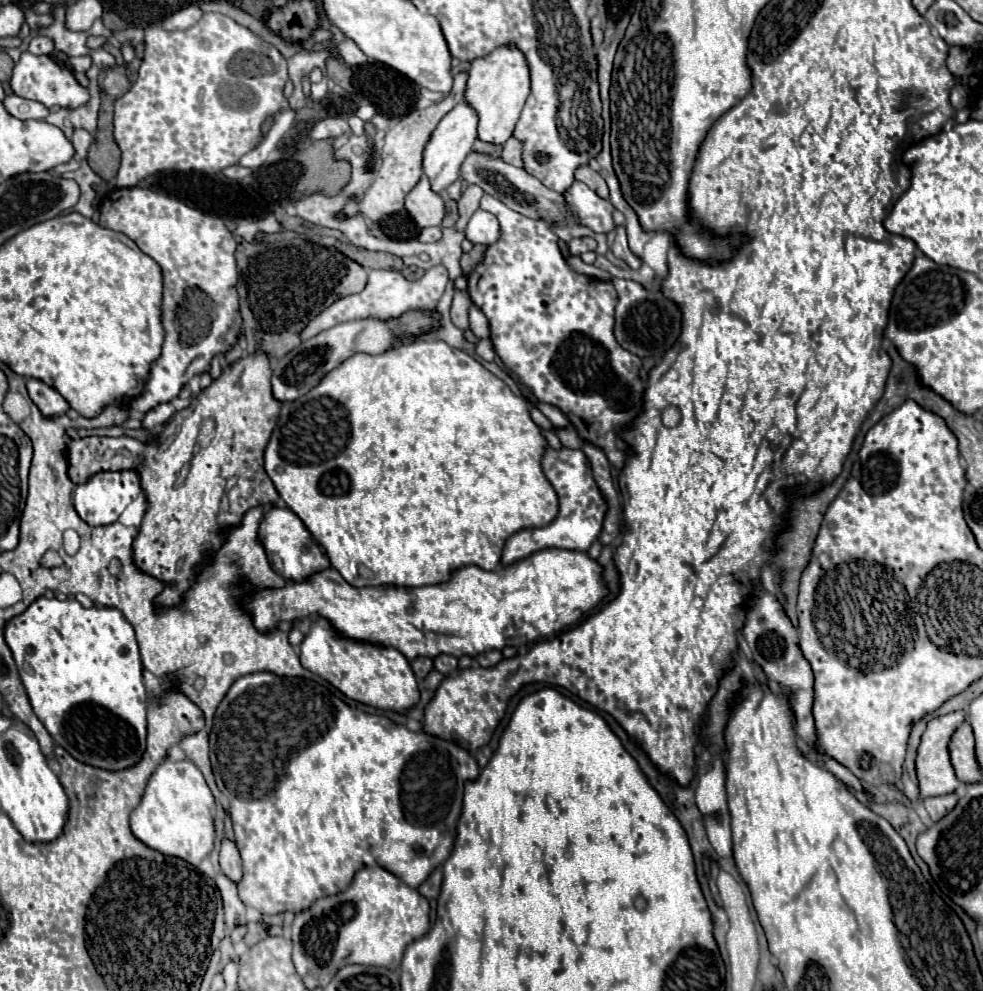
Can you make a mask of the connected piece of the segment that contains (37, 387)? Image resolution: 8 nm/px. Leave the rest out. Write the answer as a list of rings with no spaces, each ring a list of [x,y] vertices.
[[[29,377],[27,391],[29,391],[29,397],[33,399],[33,403],[39,407],[39,411],[45,417],[65,415],[69,411],[69,403],[63,399],[63,395],[59,395],[59,391],[55,391],[53,387],[49,387],[47,383],[43,383],[39,379]]]

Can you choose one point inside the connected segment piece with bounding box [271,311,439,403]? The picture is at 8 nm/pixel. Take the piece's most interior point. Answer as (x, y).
(302, 368)

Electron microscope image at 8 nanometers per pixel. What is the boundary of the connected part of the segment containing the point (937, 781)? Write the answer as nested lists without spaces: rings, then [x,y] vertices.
[[[955,711],[937,719],[931,719],[927,723],[927,729],[921,737],[921,745],[917,749],[917,759],[915,759],[915,769],[917,769],[917,779],[919,779],[919,797],[927,799],[927,797],[939,797],[939,795],[949,795],[959,787],[959,779],[955,777],[955,771],[951,767],[949,761],[949,739],[953,735],[953,731],[963,723],[965,713],[963,711]]]

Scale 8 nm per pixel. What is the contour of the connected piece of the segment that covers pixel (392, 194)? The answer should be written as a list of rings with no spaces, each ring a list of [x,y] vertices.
[[[459,73],[455,77],[455,83],[453,83],[453,89],[451,93],[424,109],[413,109],[409,115],[403,117],[394,117],[395,125],[393,129],[385,135],[385,145],[383,145],[383,165],[379,169],[379,175],[375,179],[375,183],[371,185],[371,189],[367,191],[365,199],[361,203],[355,203],[351,201],[347,207],[345,207],[345,215],[355,215],[357,211],[363,213],[365,219],[371,219],[371,221],[379,221],[383,219],[385,215],[393,215],[397,211],[403,209],[403,199],[405,195],[415,187],[415,183],[421,179],[421,155],[423,155],[423,147],[425,143],[429,141],[431,137],[431,131],[435,129],[435,125],[441,121],[443,115],[447,115],[457,103],[463,101],[463,89],[465,89],[465,81],[467,81],[467,75],[465,73]]]

